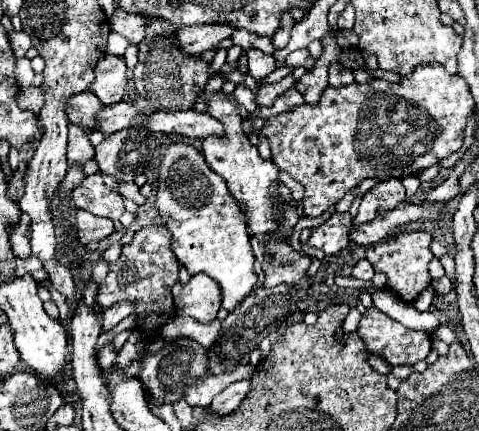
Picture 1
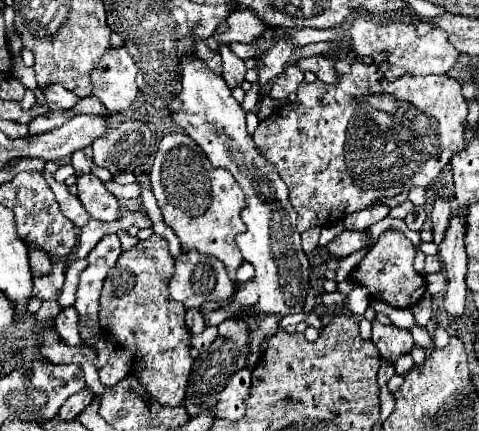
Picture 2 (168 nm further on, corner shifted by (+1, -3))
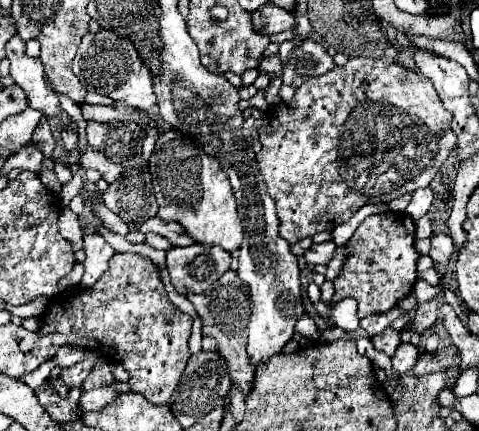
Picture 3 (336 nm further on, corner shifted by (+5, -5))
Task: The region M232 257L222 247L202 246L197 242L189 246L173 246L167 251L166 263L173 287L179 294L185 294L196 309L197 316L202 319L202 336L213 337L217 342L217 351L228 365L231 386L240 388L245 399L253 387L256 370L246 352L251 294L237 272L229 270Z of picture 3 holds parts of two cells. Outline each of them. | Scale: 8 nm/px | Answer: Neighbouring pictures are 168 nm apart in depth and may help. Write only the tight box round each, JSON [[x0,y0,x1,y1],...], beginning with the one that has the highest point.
[[167,246,233,294],[185,270,256,399]]

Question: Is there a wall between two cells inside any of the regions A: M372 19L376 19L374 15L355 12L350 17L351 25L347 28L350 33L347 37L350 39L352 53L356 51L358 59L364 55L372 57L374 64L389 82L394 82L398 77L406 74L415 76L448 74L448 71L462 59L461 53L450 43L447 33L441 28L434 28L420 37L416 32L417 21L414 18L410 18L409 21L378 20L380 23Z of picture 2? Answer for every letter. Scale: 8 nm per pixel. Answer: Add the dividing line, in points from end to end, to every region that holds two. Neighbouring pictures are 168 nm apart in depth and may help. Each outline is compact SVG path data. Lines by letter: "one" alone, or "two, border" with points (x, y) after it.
A: one

